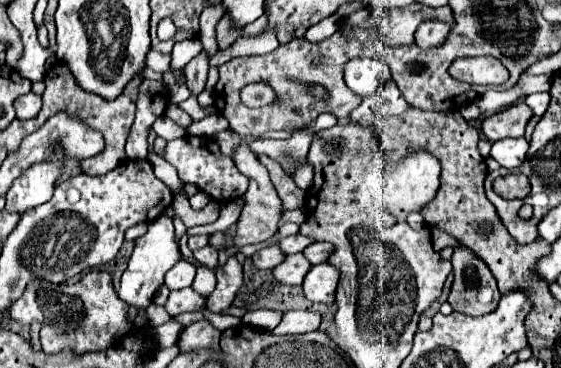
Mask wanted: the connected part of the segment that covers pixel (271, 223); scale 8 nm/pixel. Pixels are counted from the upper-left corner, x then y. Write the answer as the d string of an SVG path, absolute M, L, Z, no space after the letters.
M242 139L240 145L234 149L234 163L236 163L238 171L250 179L250 187L248 187L246 197L244 197L246 205L242 207L242 215L240 215L240 221L238 221L238 233L236 233L234 241L236 241L238 247L268 241L270 237L274 237L278 233L280 217L282 217L282 203L280 203L280 197L276 195L276 189L274 189L274 185L268 177L268 169L260 167L258 155L248 147L246 139Z

